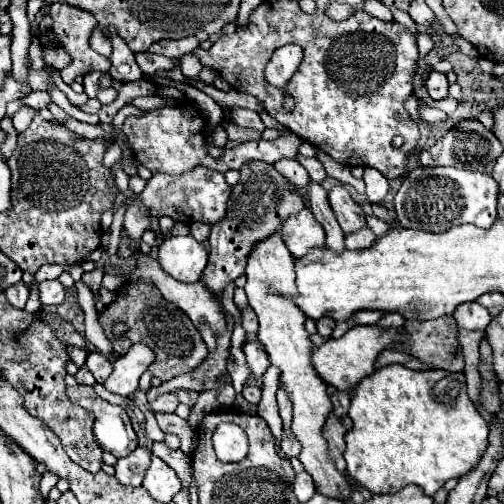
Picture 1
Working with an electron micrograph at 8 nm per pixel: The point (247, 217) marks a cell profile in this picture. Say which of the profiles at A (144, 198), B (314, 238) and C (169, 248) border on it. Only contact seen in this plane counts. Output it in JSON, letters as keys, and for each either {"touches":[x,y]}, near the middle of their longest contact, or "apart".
{"A":{"touches":[226,208]},"B":{"touches":[289,215]},"C":{"touches":[205,266]}}

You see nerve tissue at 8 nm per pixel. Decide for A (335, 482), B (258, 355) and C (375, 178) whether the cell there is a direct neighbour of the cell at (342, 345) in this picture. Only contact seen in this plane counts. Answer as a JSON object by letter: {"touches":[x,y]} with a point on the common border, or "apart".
{"A":{"touches":[314,368]},"B":"apart","C":"apart"}

